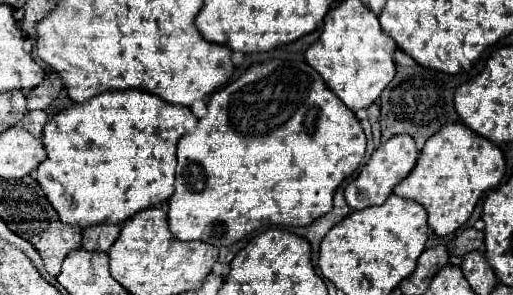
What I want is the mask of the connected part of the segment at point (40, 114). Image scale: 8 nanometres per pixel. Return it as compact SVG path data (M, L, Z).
M28 111L26 117L22 119L22 127L34 137L42 137L42 129L46 123L48 123L46 111Z

